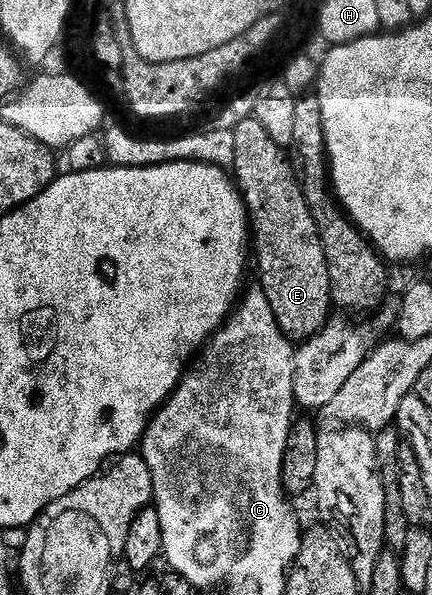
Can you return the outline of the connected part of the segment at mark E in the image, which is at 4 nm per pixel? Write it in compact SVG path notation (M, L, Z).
M251 117L240 123L233 130L234 139L234 159L233 167L231 169L233 178L236 182L236 187L243 196L243 205L247 208L247 218L249 221L250 231L253 233L253 264L259 267L259 280L257 280L258 287L263 289L265 298L269 298L269 306L273 306L273 318L277 318L277 326L284 332L284 334L292 340L292 342L302 342L313 338L327 325L329 317L333 312L333 305L331 303L331 287L329 286L329 262L325 262L325 246L321 246L321 234L317 222L313 218L313 214L307 205L307 199L300 186L300 179L298 178L296 169L288 156L288 153L277 146L273 138L266 133L265 126L261 122Z

